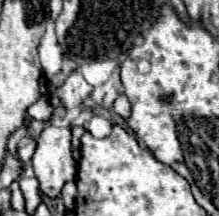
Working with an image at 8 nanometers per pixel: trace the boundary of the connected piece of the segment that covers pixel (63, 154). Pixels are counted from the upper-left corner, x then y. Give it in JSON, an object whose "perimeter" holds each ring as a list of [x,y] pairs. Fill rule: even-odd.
{"perimeter":[[[45,126],[39,140],[37,150],[31,158],[33,172],[41,184],[41,192],[45,196],[59,196],[63,184],[71,178],[73,172],[77,172],[77,162],[71,154],[71,142],[73,148],[81,140],[85,128],[75,126],[73,128],[73,140],[71,140],[71,128],[69,126]]]}

